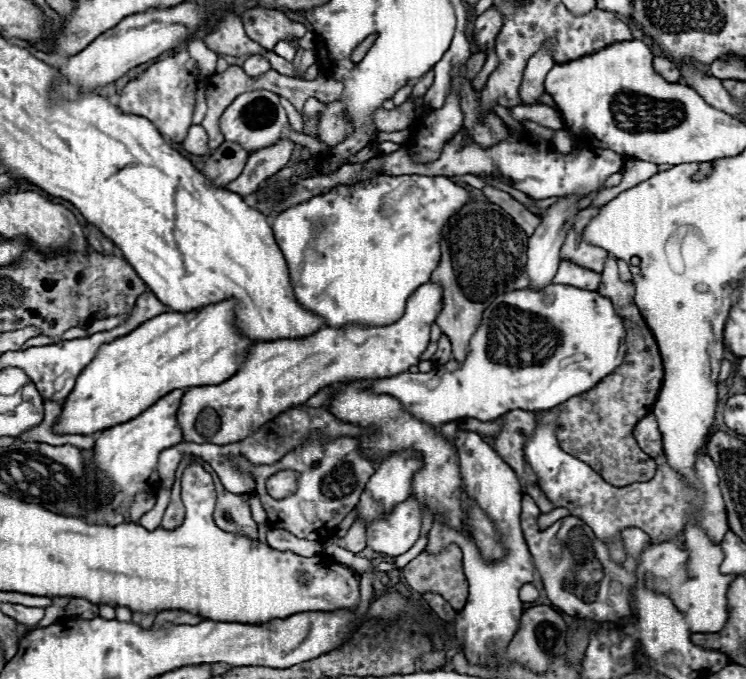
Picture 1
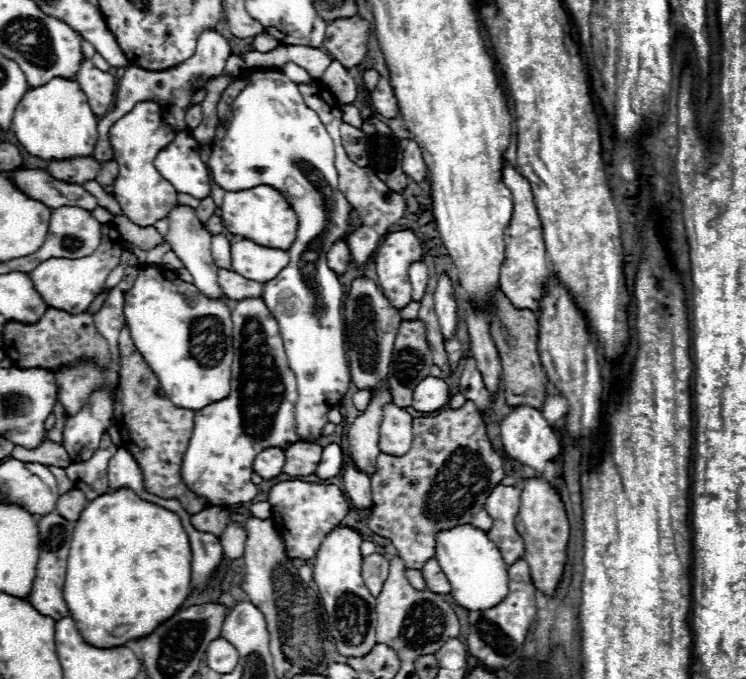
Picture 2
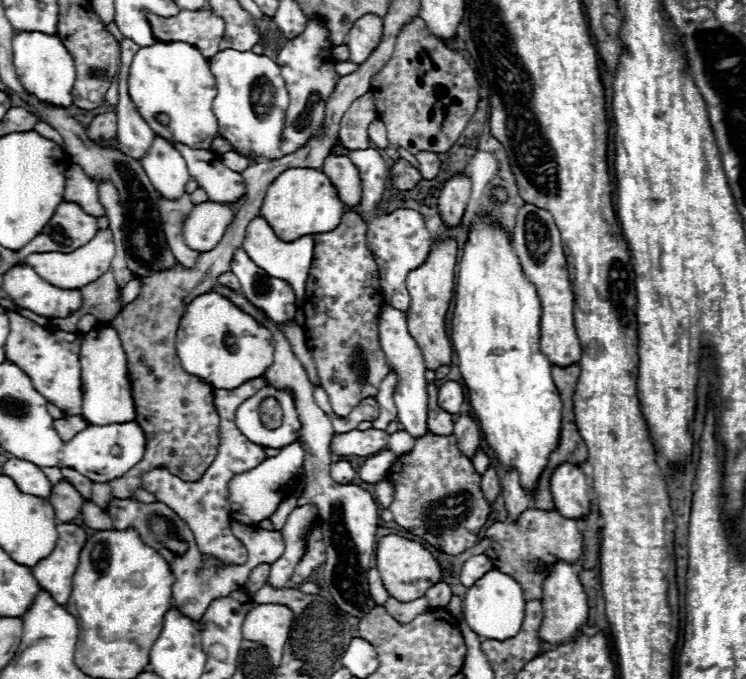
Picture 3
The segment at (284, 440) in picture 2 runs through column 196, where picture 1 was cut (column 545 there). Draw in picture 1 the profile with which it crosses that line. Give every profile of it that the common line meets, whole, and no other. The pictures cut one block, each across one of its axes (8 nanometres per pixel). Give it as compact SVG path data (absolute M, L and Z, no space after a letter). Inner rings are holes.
M558 406L550 408L546 412L544 410L538 412L536 428L524 448L526 462L532 466L536 478L538 478L538 486L552 500L552 504L556 508L568 508L572 516L586 522L592 528L592 532L596 534L596 538L600 538L608 546L612 562L622 564L624 558L628 556L624 542L620 538L620 532L624 528L642 528L654 544L660 544L660 542L678 538L680 536L678 532L684 532L688 524L698 524L714 544L722 542L724 534L730 528L728 528L724 500L722 500L722 494L718 488L716 466L708 458L708 454L700 452L696 456L694 474L696 474L700 486L694 488L686 480L686 476L682 476L668 464L664 448L662 448L662 434L658 430L656 416L648 414L634 426L632 434L634 434L634 440L640 444L640 448L656 460L656 464L658 464L656 476L648 482L636 482L630 486L616 488L616 486L604 482L604 478L596 470L592 470L586 462L560 450L558 440L556 440L556 418L558 416L560 416Z

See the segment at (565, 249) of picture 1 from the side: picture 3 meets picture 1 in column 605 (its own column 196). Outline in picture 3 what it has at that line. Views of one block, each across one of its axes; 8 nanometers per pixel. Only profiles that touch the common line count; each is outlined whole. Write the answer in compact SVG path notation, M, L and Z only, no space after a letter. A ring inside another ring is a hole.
M184 194L174 202L160 198L160 218L162 218L162 228L166 234L168 246L176 256L176 260L186 268L196 266L196 260L200 256L200 252L190 250L182 238L182 222L186 220L186 214L190 214L192 208L194 204L190 202L190 194Z

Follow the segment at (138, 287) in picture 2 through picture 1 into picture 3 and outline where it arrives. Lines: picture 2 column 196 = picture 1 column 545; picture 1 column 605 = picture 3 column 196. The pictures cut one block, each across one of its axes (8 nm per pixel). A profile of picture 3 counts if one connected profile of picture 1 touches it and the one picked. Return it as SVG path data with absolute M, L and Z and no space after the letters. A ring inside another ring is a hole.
M208 292L186 306L176 334L176 354L180 358L180 366L188 374L202 378L202 382L214 388L230 390L246 380L262 376L272 364L274 346L270 332L258 326L254 318L244 314L218 292Z

